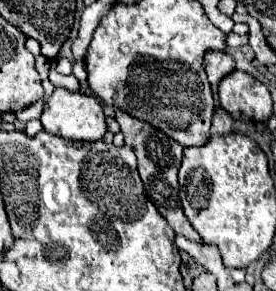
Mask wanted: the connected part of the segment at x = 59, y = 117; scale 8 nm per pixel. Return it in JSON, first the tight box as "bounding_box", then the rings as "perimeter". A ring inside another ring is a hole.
{"bounding_box":[41,88,107,142],"perimeter":[[[55,88],[51,98],[45,102],[41,124],[43,124],[45,132],[51,132],[51,134],[67,138],[67,140],[95,142],[95,140],[101,140],[107,132],[105,114],[103,114],[103,106],[99,102],[99,98],[87,96],[81,92],[69,92],[65,88]]]}

